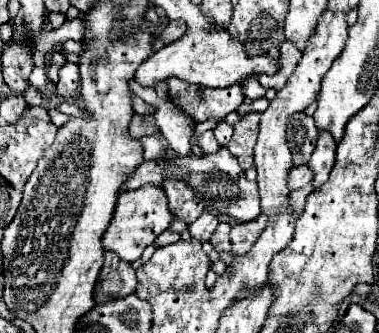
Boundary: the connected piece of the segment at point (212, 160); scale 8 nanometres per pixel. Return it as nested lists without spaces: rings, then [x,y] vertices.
[[[221,148],[215,154],[203,154],[203,156],[197,156],[191,152],[189,156],[175,156],[163,162],[145,160],[141,166],[137,166],[137,172],[133,172],[133,176],[129,176],[129,180],[121,186],[121,192],[141,188],[143,184],[163,188],[165,176],[169,174],[177,176],[177,180],[185,180],[185,184],[189,184],[193,192],[197,192],[197,196],[205,200],[205,208],[213,214],[225,214],[239,222],[249,222],[249,220],[255,220],[261,212],[257,182],[249,182],[245,178],[243,168],[239,166],[237,158],[231,152],[227,152],[227,148]]]

